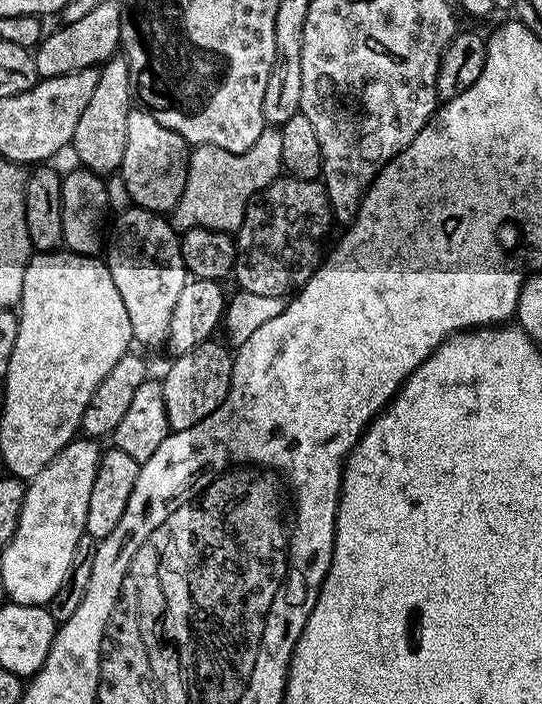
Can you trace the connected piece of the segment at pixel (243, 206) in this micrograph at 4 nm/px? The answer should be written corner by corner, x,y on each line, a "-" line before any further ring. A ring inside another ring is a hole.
272,126
265,127
248,152
227,152
209,144
193,147
188,157
188,177
182,198
170,213
172,227
177,230
213,228
235,233
253,196
281,175
281,162
282,138

